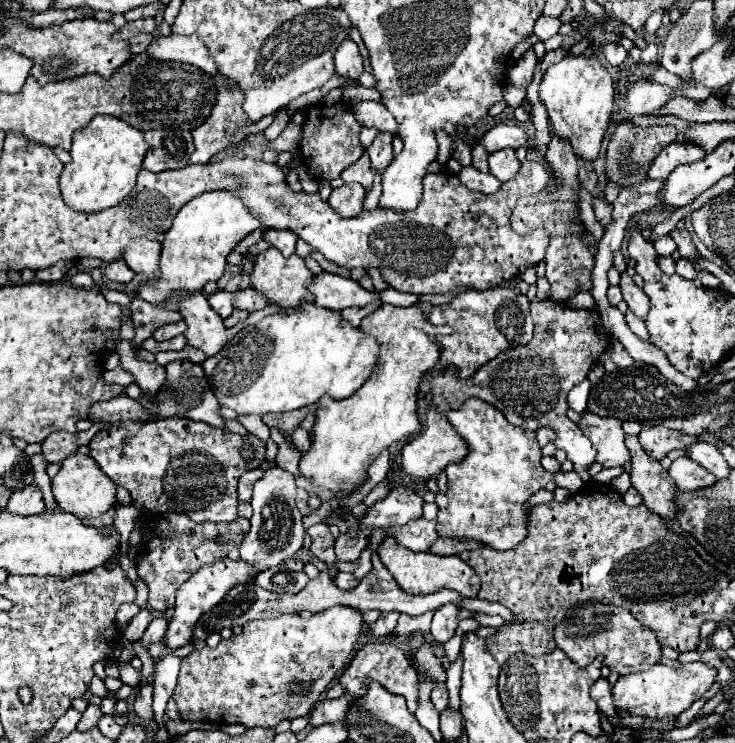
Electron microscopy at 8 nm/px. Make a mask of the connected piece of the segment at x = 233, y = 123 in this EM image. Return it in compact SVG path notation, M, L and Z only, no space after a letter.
M228 81L232 85L232 91L226 91L226 87L218 85L218 101L212 109L212 115L206 119L204 125L200 125L198 129L192 131L192 137L194 137L194 153L190 157L190 163L208 163L212 155L216 155L220 149L228 147L230 143L238 143L242 141L244 137L252 135L252 133L258 133L264 131L274 120L276 113L268 115L261 119L257 123L248 121L248 117L244 117L244 109L242 109L242 101L244 101L244 93L240 91L240 87L236 87L232 81Z

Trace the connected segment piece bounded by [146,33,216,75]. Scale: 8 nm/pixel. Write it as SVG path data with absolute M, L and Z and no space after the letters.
M170 33L168 37L154 37L152 43L146 47L148 57L158 61L180 61L200 67L202 71L214 75L216 63L208 55L208 49L200 43L196 35L178 35Z

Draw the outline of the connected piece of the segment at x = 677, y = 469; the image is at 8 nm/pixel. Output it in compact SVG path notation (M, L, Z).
M680 457L680 459L672 461L672 467L670 467L668 473L670 473L670 477L674 479L674 483L678 485L680 491L702 489L702 487L714 485L718 481L712 473L708 473L704 467L696 465L688 457Z

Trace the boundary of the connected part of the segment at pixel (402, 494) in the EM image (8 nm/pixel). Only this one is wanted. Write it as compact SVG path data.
M396 485L386 499L372 505L366 513L364 525L388 527L388 525L404 525L410 519L422 517L424 501L414 487Z

